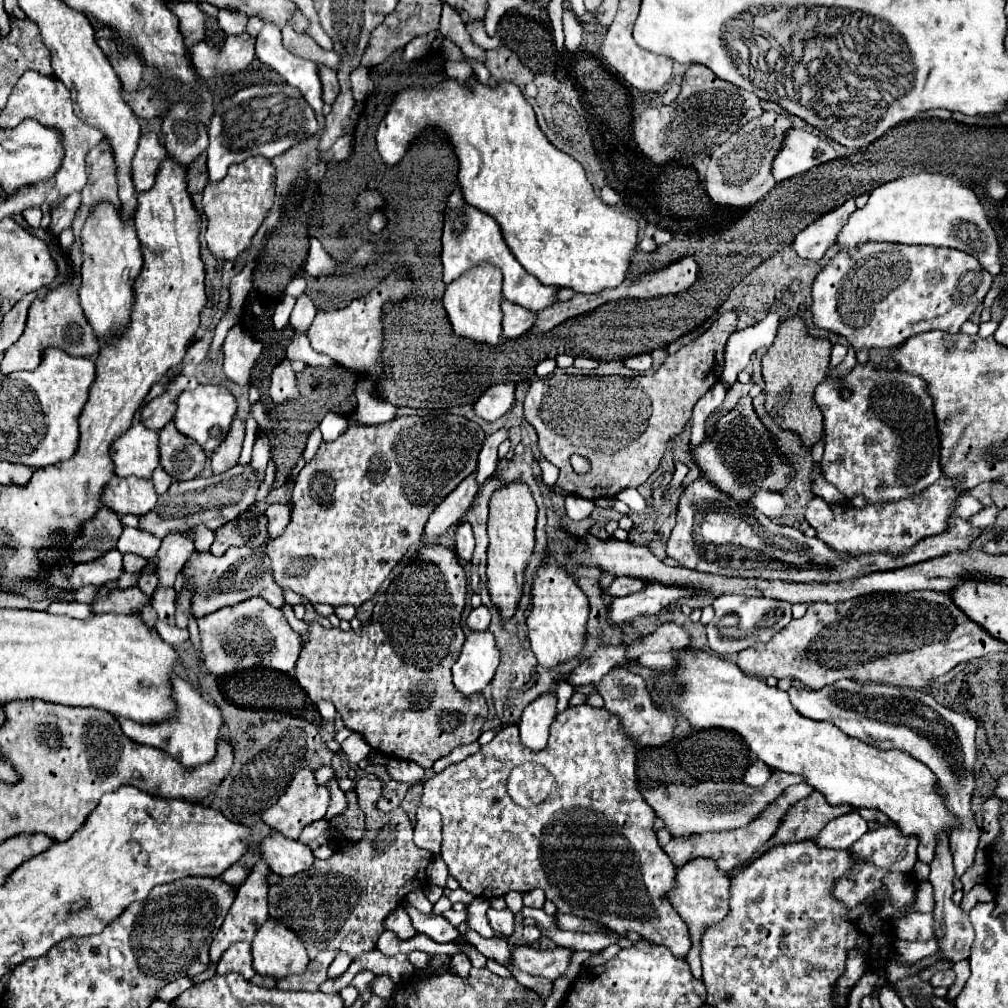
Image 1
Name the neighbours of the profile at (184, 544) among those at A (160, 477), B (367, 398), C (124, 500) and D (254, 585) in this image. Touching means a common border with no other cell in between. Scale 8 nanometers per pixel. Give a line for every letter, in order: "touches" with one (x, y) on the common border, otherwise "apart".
A: apart
B: apart
C: apart
D: touches (188, 559)

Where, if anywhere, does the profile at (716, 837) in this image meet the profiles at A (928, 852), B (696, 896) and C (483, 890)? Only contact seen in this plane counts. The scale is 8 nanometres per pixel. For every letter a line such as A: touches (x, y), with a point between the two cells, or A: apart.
A: touches (810, 785)
B: touches (706, 858)
C: touches (669, 858)

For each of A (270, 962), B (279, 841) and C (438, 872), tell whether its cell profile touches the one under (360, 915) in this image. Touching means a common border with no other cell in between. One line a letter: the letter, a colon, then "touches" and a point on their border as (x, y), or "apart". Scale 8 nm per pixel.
A: touches (291, 929)
B: touches (299, 873)
C: touches (426, 869)

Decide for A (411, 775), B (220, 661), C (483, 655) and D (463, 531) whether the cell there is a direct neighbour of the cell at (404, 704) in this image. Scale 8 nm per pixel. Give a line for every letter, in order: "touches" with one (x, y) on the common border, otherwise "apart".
A: touches (409, 761)
B: touches (298, 657)
C: touches (452, 679)
D: touches (458, 559)

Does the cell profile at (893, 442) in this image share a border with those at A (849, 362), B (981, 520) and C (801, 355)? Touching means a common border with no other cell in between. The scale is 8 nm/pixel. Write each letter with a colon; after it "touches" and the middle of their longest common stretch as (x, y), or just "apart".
A: touches (844, 375)
B: apart
C: touches (816, 403)

